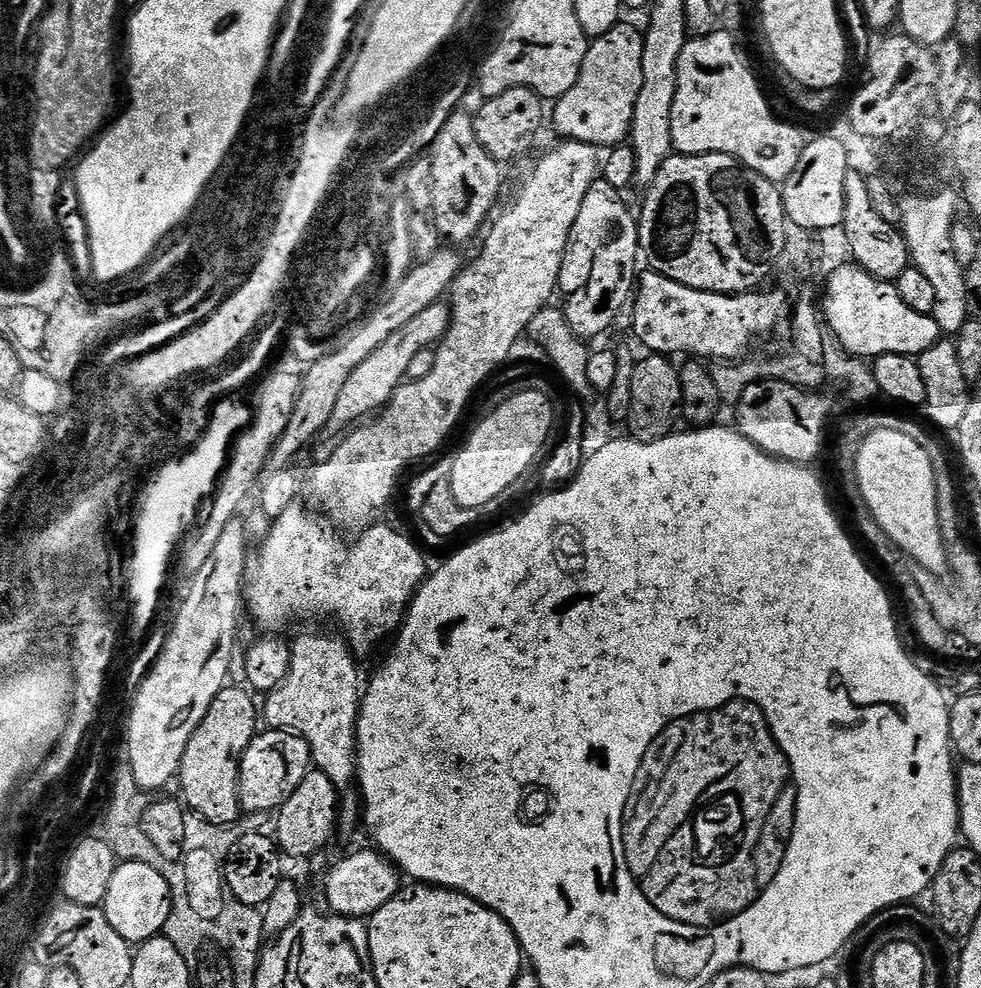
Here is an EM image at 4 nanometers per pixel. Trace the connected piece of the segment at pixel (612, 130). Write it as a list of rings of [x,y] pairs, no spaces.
[[[621,22],[606,34],[595,37],[588,45],[578,82],[555,101],[550,124],[565,141],[577,140],[593,144],[598,150],[611,150],[629,139],[634,118],[634,102],[642,88],[642,46],[644,32],[634,25]]]

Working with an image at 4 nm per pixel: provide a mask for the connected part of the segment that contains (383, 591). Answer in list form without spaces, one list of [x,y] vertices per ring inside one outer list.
[[[298,502],[294,506],[290,506],[290,510],[283,512],[277,520],[271,521],[272,529],[268,532],[268,537],[260,544],[260,553],[255,553],[254,563],[250,568],[250,575],[246,580],[246,612],[252,615],[252,620],[261,628],[261,633],[264,634],[283,634],[291,624],[300,624],[303,620],[324,620],[329,616],[332,620],[337,620],[340,623],[339,631],[342,633],[345,640],[348,642],[349,648],[353,653],[361,654],[360,652],[368,652],[371,648],[376,648],[384,639],[395,637],[400,631],[400,626],[404,622],[404,617],[408,615],[408,608],[412,605],[412,600],[416,596],[420,585],[424,583],[429,575],[430,568],[424,565],[424,556],[416,549],[416,544],[412,540],[407,540],[400,532],[395,532],[392,528],[387,528],[383,522],[377,522],[370,528],[363,529],[355,537],[356,540],[352,545],[348,545],[343,540],[345,537],[323,515],[317,514],[315,511],[309,510],[303,503]]]

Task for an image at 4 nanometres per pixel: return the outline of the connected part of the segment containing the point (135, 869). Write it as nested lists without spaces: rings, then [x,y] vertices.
[[[125,860],[116,865],[102,907],[110,926],[114,926],[114,930],[118,930],[118,934],[122,934],[129,944],[139,946],[163,933],[172,912],[172,888],[166,878],[154,870],[154,866],[146,866],[146,862],[137,860]]]

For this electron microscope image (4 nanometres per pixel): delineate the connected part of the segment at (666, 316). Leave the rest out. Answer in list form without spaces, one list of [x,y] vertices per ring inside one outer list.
[[[644,270],[639,273],[638,287],[634,292],[636,305],[632,332],[652,354],[685,352],[688,358],[699,358],[704,362],[736,362],[745,355],[743,352],[751,346],[752,340],[774,331],[784,316],[783,294],[764,291],[738,292],[735,296],[727,296],[721,292],[703,292],[690,286],[682,286],[657,272]]]

